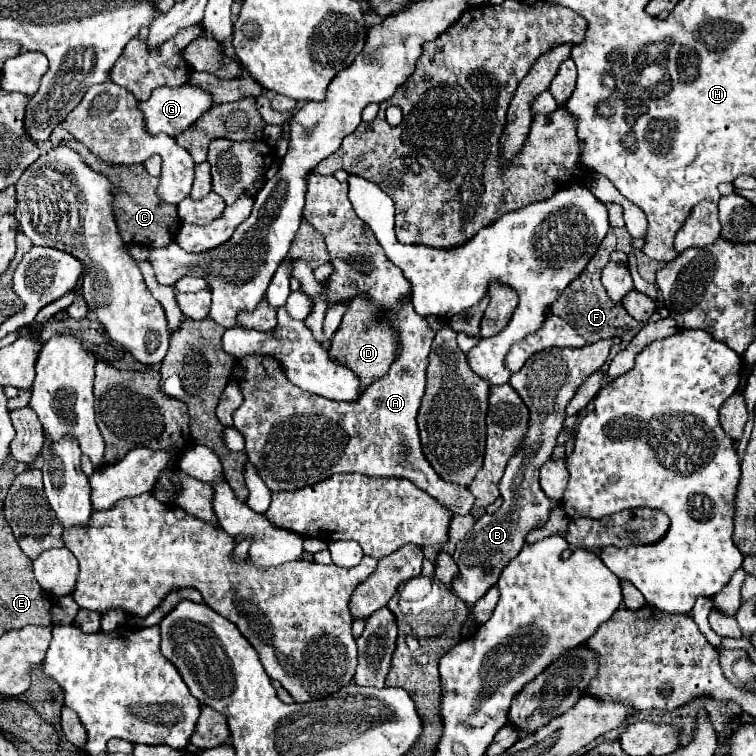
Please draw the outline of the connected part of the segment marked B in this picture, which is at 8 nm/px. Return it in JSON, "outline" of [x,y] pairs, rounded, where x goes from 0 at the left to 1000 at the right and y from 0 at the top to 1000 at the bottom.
{"outline":[[[806,447],[806,450],[792,450],[792,452],[787,452],[782,458],[771,458],[771,460],[716,463],[716,466],[705,468],[700,474],[700,479],[694,479],[694,484],[687,492],[676,495],[673,505],[684,516],[684,521],[689,524],[694,537],[700,540],[702,553],[700,553],[700,566],[694,571],[692,587],[679,601],[679,606],[673,606],[668,627],[660,638],[660,651],[665,659],[663,672],[655,680],[639,680],[628,690],[628,696],[618,704],[618,709],[604,717],[602,730],[599,730],[599,741],[607,749],[607,759],[599,767],[599,780],[620,802],[620,817],[618,817],[615,828],[610,831],[612,841],[618,841],[628,828],[628,817],[626,817],[628,796],[649,775],[657,772],[663,754],[679,741],[679,735],[684,735],[689,730],[689,725],[694,720],[694,709],[702,701],[716,698],[726,688],[729,675],[737,669],[731,661],[726,661],[721,656],[721,651],[713,643],[713,619],[731,601],[731,593],[737,587],[737,577],[739,577],[739,571],[745,566],[745,556],[750,550],[747,540],[750,540],[753,529],[761,524],[763,513],[784,492],[790,492],[800,481],[806,460],[816,452],[819,452],[816,447]]]}

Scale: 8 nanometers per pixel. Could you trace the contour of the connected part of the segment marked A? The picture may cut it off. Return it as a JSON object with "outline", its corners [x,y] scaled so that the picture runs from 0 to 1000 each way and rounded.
{"outline":[[[411,230],[406,235],[401,288],[430,312],[438,349],[443,352],[443,360],[433,370],[435,399],[443,402],[485,389],[496,402],[515,407],[520,437],[528,444],[528,471],[515,492],[464,534],[433,529],[388,511],[366,474],[356,468],[329,468],[319,474],[321,495],[316,513],[321,519],[321,534],[308,545],[308,561],[324,579],[329,611],[340,619],[340,627],[358,651],[388,651],[451,624],[520,630],[544,635],[599,680],[618,683],[628,667],[626,653],[615,643],[583,635],[557,598],[549,550],[562,516],[565,471],[575,437],[546,410],[538,368],[509,341],[496,310],[464,275],[459,243],[443,238],[443,233]]]}

